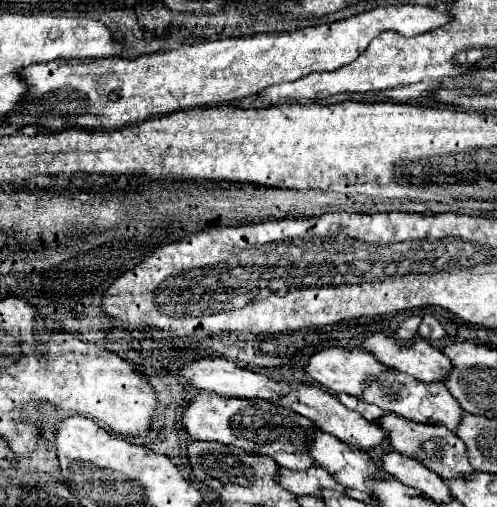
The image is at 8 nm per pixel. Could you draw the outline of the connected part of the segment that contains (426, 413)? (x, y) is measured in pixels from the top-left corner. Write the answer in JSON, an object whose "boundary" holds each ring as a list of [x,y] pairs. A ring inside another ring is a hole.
{"boundary":[[[390,368],[384,370],[380,378],[374,378],[370,386],[366,386],[366,390],[362,392],[362,400],[380,406],[386,412],[396,412],[422,424],[444,424],[450,430],[456,430],[462,416],[460,404],[452,398],[452,394],[442,382],[418,382],[416,378],[410,378],[404,372],[396,372]]]}

